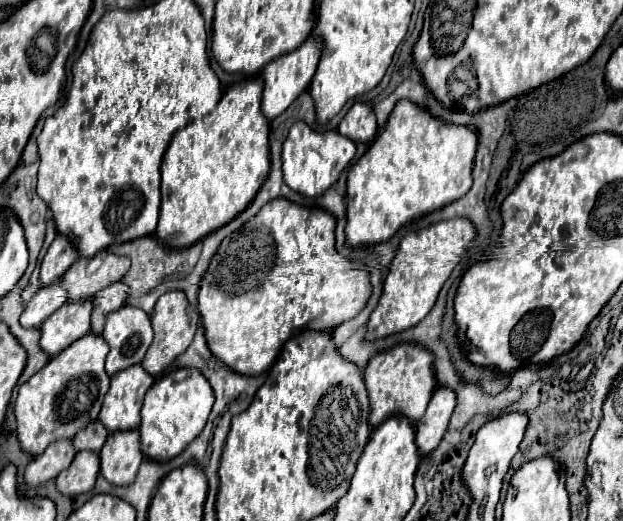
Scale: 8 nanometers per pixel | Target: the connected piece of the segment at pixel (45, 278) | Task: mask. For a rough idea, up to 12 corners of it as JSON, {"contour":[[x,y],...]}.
{"contour":[[57,236],[41,264],[41,284],[59,280],[77,260],[75,246]]}

